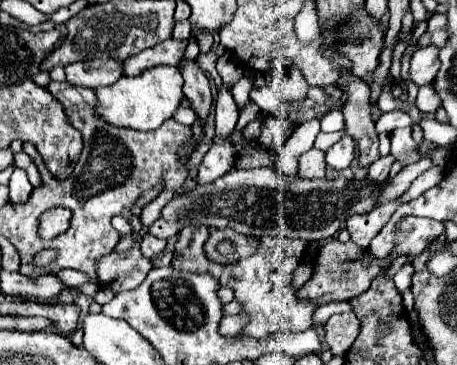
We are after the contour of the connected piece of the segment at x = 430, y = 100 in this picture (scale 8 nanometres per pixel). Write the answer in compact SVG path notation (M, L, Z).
M425 85L419 89L419 97L417 97L417 107L423 111L423 113L435 113L439 109L441 101L433 89L433 85Z

